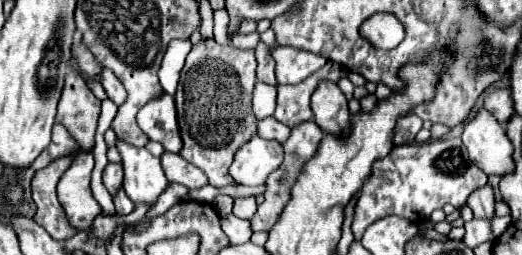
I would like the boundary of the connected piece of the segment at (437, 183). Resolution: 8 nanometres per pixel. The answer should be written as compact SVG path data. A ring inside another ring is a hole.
M459 137L435 139L427 143L409 143L393 147L391 153L373 163L371 175L367 177L361 197L355 207L353 235L361 239L363 231L381 217L399 215L409 221L423 223L435 209L441 209L445 203L453 207L463 207L473 191L487 183L487 175L471 163L467 149Z

